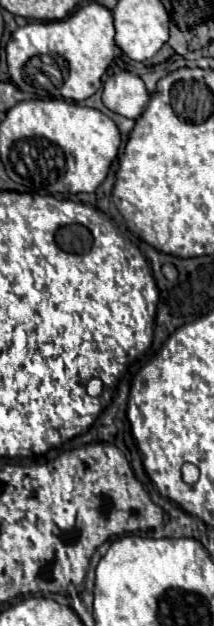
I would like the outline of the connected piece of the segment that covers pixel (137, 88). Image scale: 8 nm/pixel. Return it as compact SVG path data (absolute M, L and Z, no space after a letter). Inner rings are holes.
M117 72L103 84L103 104L125 118L139 118L149 102L143 80L131 72Z

